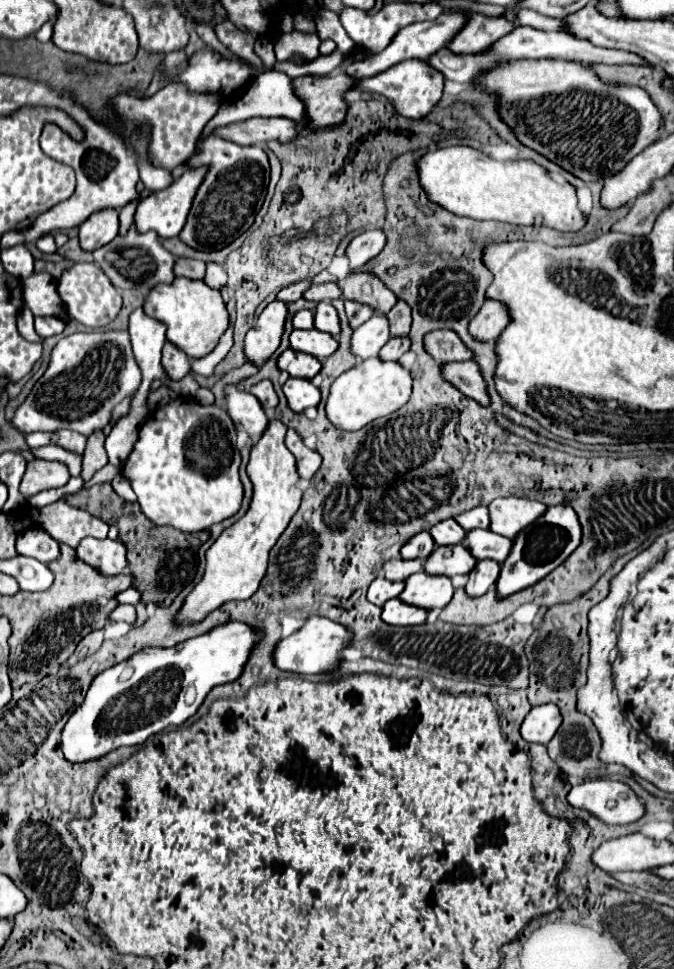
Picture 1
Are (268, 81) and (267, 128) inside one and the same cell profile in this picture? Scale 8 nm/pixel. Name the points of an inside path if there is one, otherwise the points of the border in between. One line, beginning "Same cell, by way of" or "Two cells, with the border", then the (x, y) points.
Two cells, with the border (213, 136), (214, 129), (218, 129), (218, 127), (244, 121), (244, 119), (252, 117), (283, 117), (296, 121), (298, 125)

